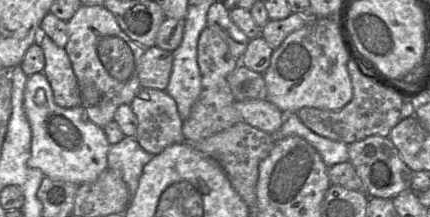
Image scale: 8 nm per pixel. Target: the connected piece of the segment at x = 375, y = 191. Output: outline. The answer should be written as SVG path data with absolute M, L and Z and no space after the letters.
M368 136L349 144L348 152L349 162L361 178L368 197L392 199L401 192L410 190L413 170L401 159L397 148L389 137Z

